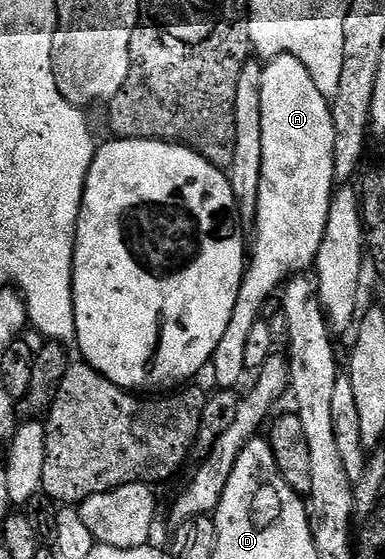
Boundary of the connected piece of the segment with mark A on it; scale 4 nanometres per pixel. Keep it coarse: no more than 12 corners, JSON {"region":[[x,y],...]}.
{"region":[[286,54],[261,78],[249,263],[211,355],[235,390],[263,307],[314,265],[337,191],[331,105]]}

